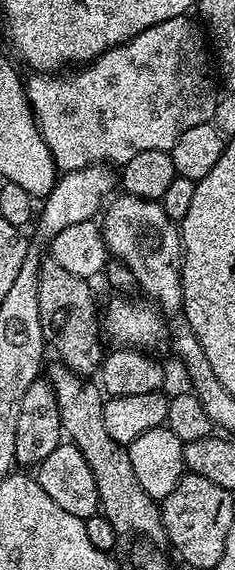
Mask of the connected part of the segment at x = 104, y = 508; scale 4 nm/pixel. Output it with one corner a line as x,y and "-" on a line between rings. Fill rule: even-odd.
62,364
47,366
46,380
52,386
54,399
58,399
58,415
63,436
82,451
90,471
94,471
94,484
98,486
99,512
114,527
117,538
124,539
127,533
137,533
150,540
161,540
160,506
153,497
146,495
130,467
130,455
127,448
120,445
106,431
104,414
105,394
99,384
87,376
75,373

